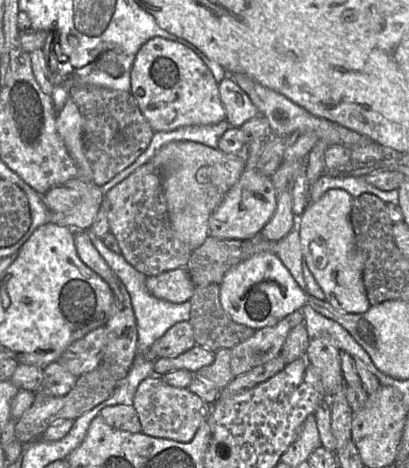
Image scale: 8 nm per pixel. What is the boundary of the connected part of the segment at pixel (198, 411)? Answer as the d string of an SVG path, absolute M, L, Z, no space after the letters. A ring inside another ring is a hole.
M156 374L140 383L134 396L133 406L138 413L144 434L182 443L190 442L194 438L212 409L212 404L203 401L188 388L171 386L162 379L162 376Z

